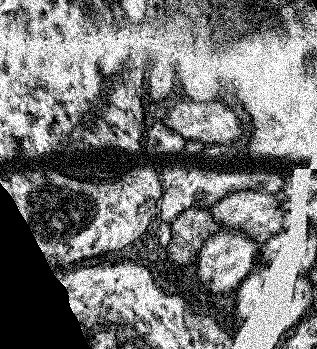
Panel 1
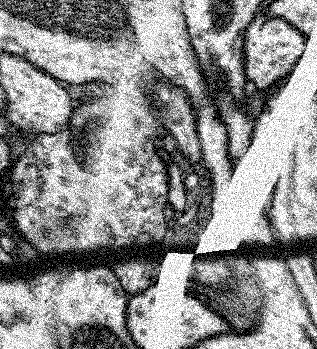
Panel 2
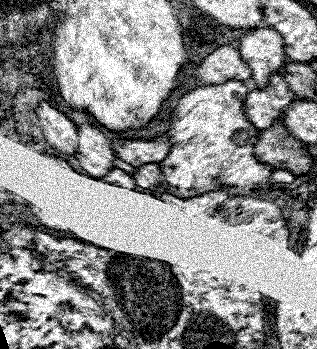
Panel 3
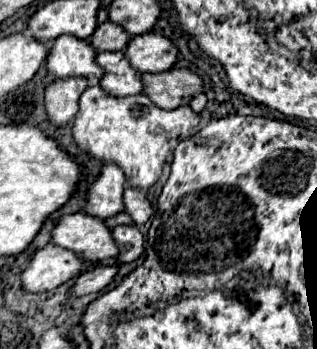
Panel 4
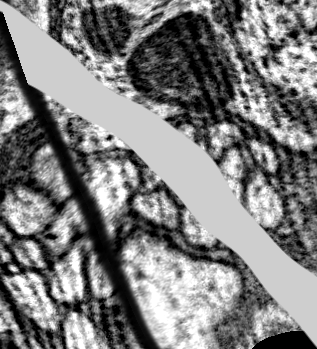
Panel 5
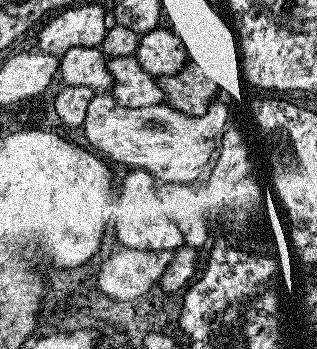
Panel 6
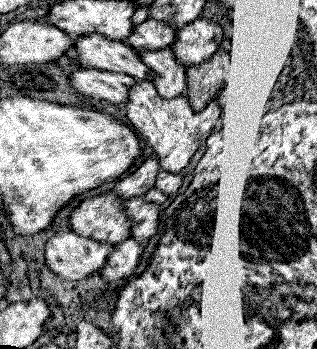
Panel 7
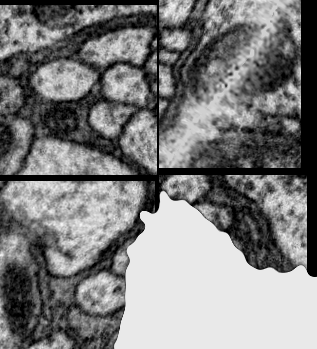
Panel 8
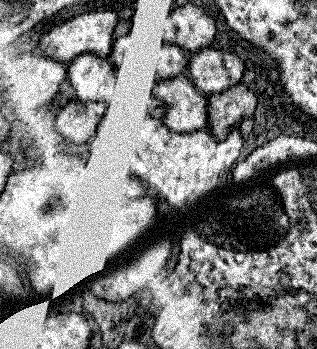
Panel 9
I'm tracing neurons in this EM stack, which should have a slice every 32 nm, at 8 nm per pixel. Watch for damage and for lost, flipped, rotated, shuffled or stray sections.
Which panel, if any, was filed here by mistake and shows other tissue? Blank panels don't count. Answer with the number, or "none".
2

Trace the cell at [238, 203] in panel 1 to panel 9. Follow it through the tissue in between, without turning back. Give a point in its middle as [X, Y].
[188, 108]

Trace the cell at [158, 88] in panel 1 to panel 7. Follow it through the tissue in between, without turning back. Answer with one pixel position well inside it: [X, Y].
[127, 257]

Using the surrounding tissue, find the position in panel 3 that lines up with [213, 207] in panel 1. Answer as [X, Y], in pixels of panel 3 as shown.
[255, 125]

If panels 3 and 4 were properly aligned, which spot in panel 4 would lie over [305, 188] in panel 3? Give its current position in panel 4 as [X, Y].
[214, 91]

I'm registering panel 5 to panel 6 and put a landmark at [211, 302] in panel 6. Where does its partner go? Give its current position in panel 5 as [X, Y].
[286, 118]

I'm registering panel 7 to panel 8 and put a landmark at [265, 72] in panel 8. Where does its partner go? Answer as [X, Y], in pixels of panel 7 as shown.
[280, 248]

